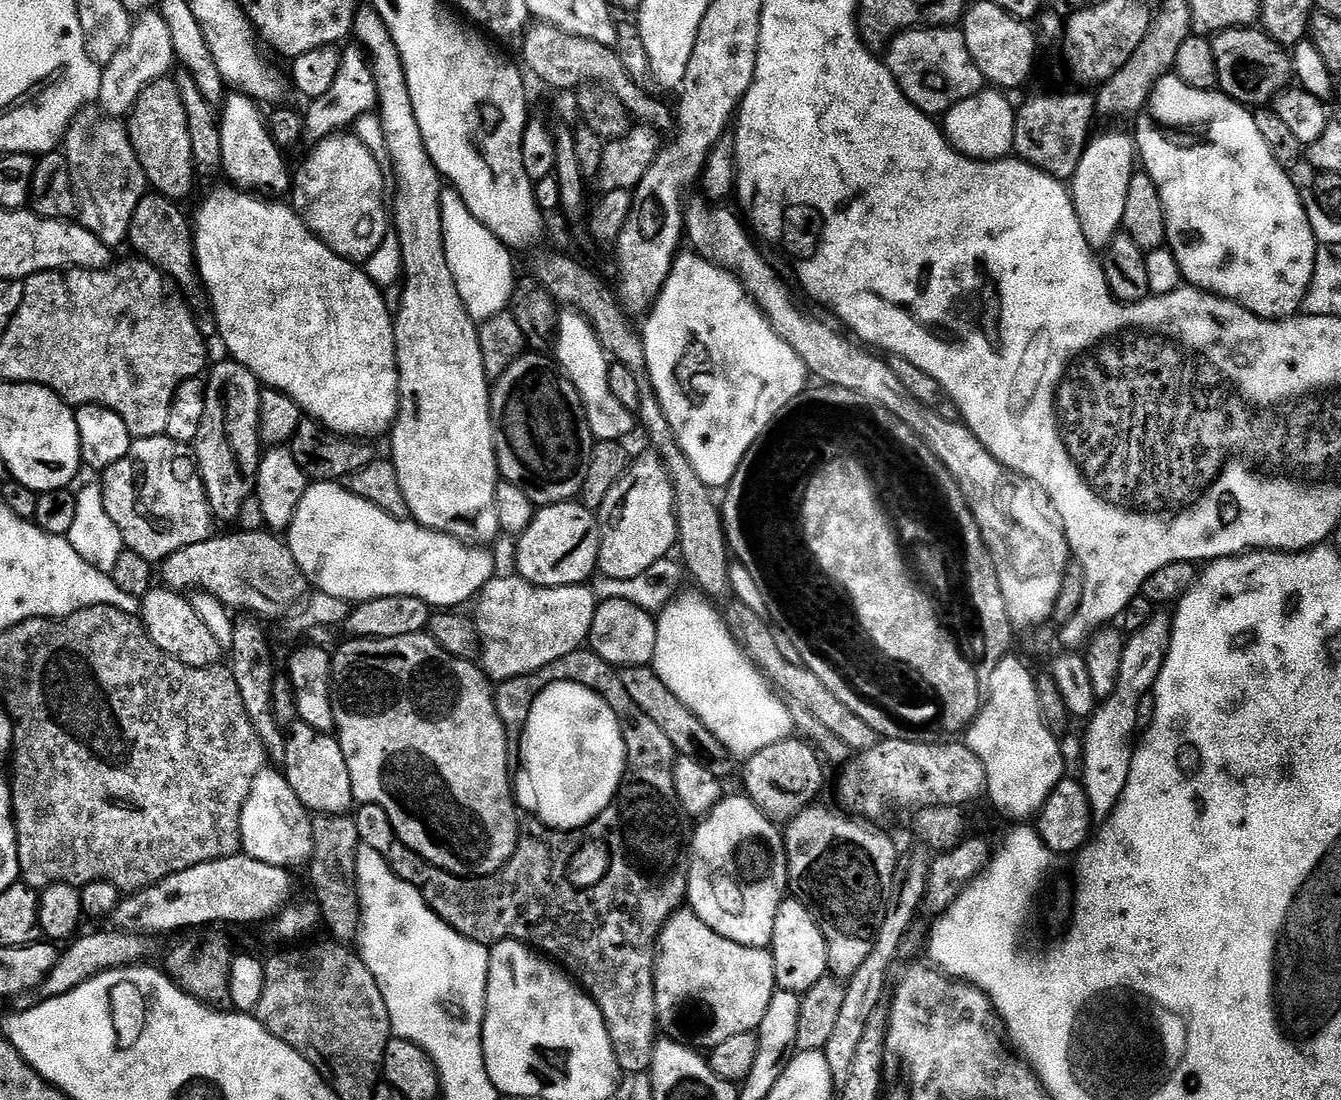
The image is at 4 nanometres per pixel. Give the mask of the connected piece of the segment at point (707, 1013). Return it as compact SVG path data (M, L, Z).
M680 910L665 923L658 933L658 944L664 948L664 960L655 957L654 964L660 967L660 1007L656 1014L661 1025L672 1028L683 1008L693 1004L708 1025L704 1028L700 1040L707 1046L726 1042L734 1034L756 1032L764 1020L767 1008L771 1004L773 993L777 991L776 971L772 965L771 951L763 948L747 948L736 944L726 937L718 935L710 926L706 926L691 910Z

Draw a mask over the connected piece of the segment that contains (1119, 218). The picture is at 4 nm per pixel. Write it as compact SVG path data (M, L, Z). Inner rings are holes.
M1108 134L1098 139L1095 137L1085 148L1078 170L1070 181L1070 191L1082 234L1093 251L1103 252L1116 237L1116 233L1121 231L1130 178L1135 173L1136 147L1129 135Z

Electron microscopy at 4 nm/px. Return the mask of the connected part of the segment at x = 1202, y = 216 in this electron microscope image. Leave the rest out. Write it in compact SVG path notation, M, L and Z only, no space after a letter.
M1169 74L1160 79L1154 86L1156 94L1156 116L1164 120L1164 136L1152 136L1148 148L1152 148L1152 156L1160 156L1160 160L1148 160L1143 171L1158 186L1164 217L1168 227L1166 237L1167 247L1180 267L1180 275L1185 285L1198 288L1202 292L1209 292L1212 296L1219 296L1222 300L1233 300L1235 304L1241 304L1246 310L1250 310L1255 316L1261 316L1264 320L1282 320L1297 315L1303 309L1304 299L1312 285L1312 275L1316 269L1316 235L1312 232L1310 218L1304 209L1304 196L1296 189L1296 184L1291 180L1289 169L1278 166L1274 162L1274 154L1270 154L1270 146L1262 139L1262 133L1254 122L1252 112L1245 105L1225 96L1219 90L1207 92L1198 90L1194 86L1186 86L1175 74Z

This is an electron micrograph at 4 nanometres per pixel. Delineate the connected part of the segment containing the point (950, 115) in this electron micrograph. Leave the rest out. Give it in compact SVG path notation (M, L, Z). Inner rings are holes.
M981 90L978 95L952 105L947 112L943 113L942 131L948 143L961 156L991 162L1003 160L1013 151L1017 109L1014 104L1012 108L1011 102L1004 96L1007 95L1000 90Z

